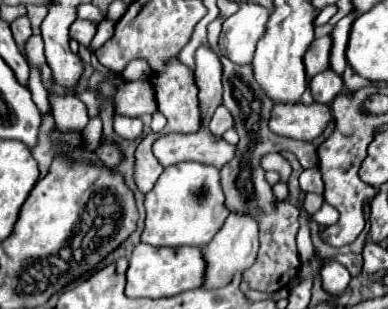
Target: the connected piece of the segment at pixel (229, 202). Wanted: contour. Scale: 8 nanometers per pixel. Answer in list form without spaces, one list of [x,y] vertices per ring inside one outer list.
[[[218,16],[216,21],[210,23],[208,43],[218,53],[220,63],[222,63],[222,89],[224,89],[222,105],[232,113],[232,117],[234,117],[234,129],[238,131],[240,141],[236,145],[234,159],[230,159],[220,169],[220,179],[222,179],[222,189],[226,193],[226,207],[230,211],[252,213],[256,217],[256,221],[260,223],[260,251],[258,251],[258,259],[244,273],[244,281],[250,283],[250,287],[256,289],[256,291],[274,293],[274,291],[286,287],[288,281],[300,269],[300,257],[298,257],[298,251],[296,251],[298,209],[294,205],[290,205],[288,201],[280,201],[276,205],[272,187],[264,179],[264,169],[260,167],[260,159],[266,153],[292,151],[298,157],[303,169],[309,169],[317,165],[317,147],[306,141],[296,141],[296,139],[280,137],[280,135],[276,135],[276,133],[270,131],[268,119],[270,119],[270,111],[274,107],[274,101],[268,99],[268,95],[264,95],[264,91],[256,83],[252,67],[250,65],[236,65],[230,59],[224,59],[220,55],[218,39],[224,21],[224,18]]]

